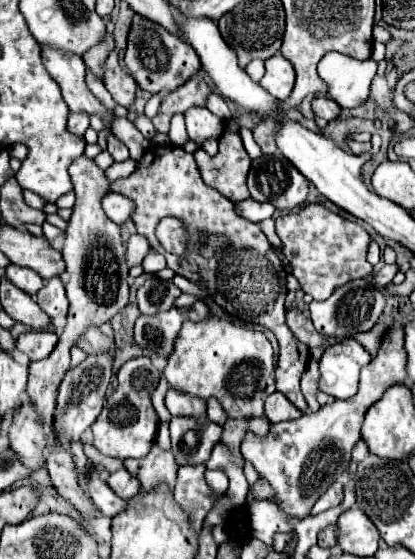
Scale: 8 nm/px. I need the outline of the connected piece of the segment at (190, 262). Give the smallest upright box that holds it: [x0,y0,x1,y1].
[110,146,310,412]

